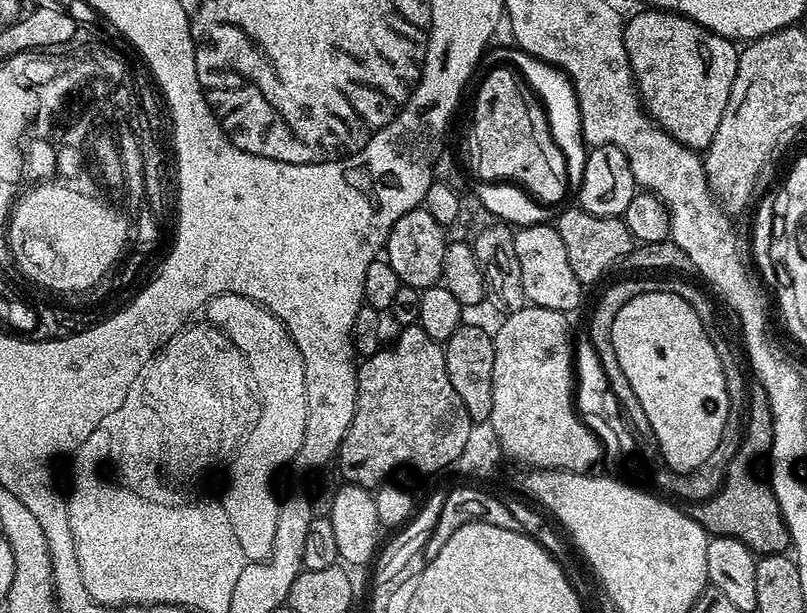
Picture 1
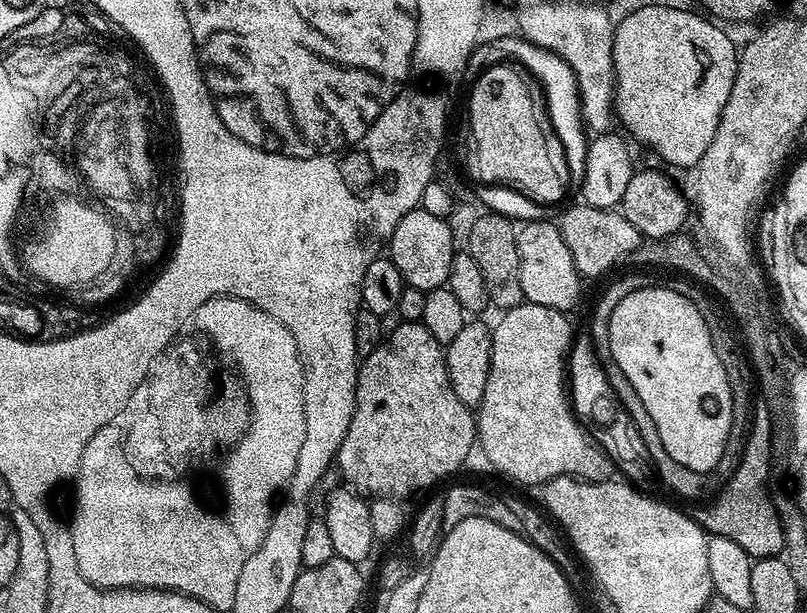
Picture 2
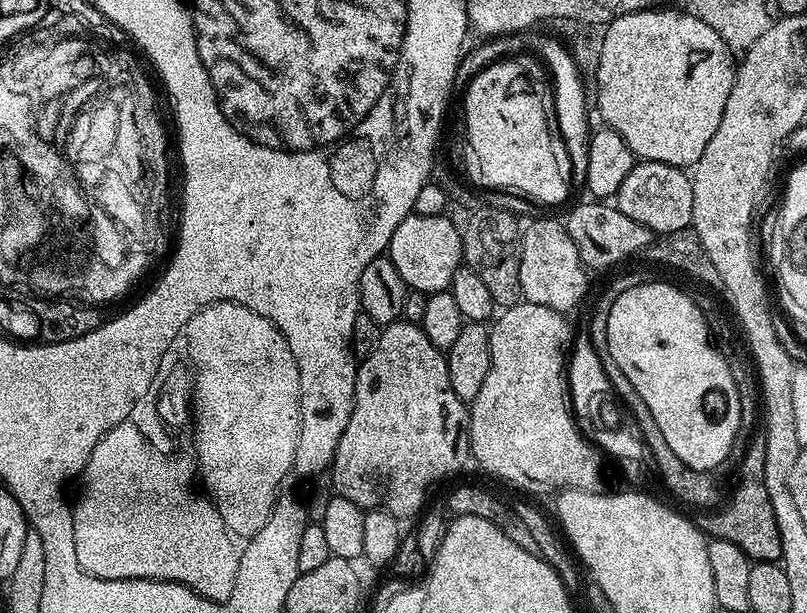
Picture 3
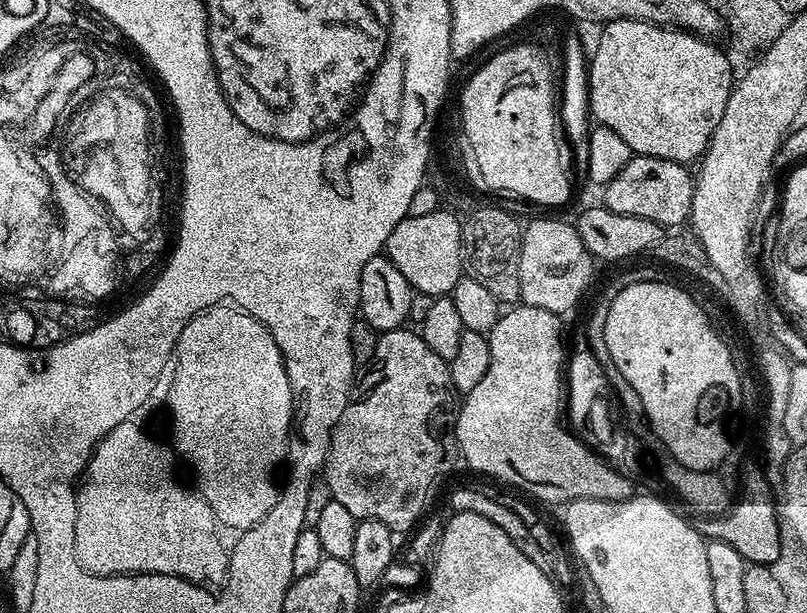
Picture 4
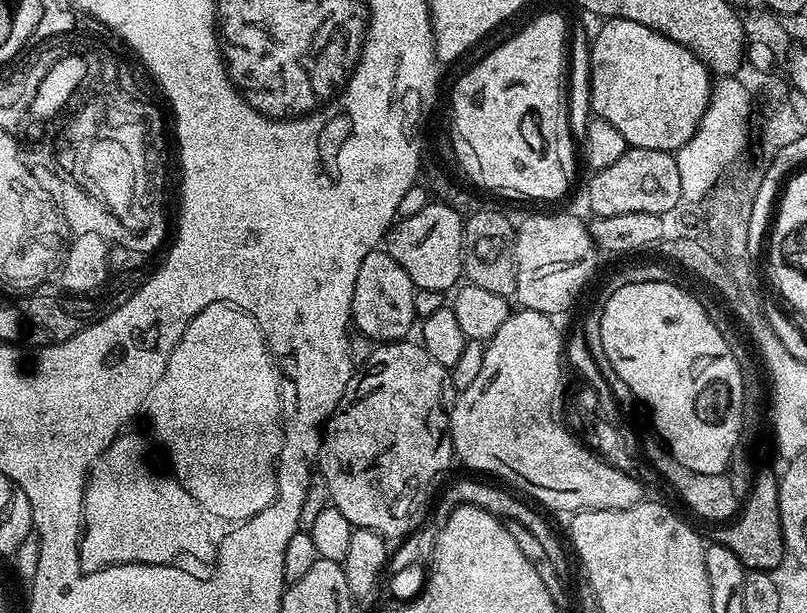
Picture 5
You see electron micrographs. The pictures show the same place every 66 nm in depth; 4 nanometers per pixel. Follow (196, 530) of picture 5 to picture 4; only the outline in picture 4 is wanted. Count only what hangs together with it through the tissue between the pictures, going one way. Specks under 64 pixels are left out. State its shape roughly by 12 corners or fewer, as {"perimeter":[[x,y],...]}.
{"perimeter":[[143,427],[97,444],[74,554],[96,576],[223,585],[216,515],[152,472]]}

